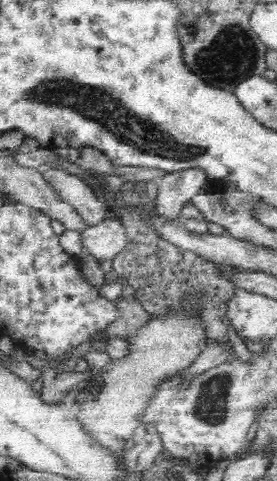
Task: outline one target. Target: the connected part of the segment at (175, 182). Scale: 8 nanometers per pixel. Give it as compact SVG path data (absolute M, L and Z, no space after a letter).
M189 169L167 173L162 179L158 180L157 196L156 196L156 214L168 222L184 222L181 217L183 206L189 203L193 197L197 196L207 184L210 182L206 178L204 170Z

